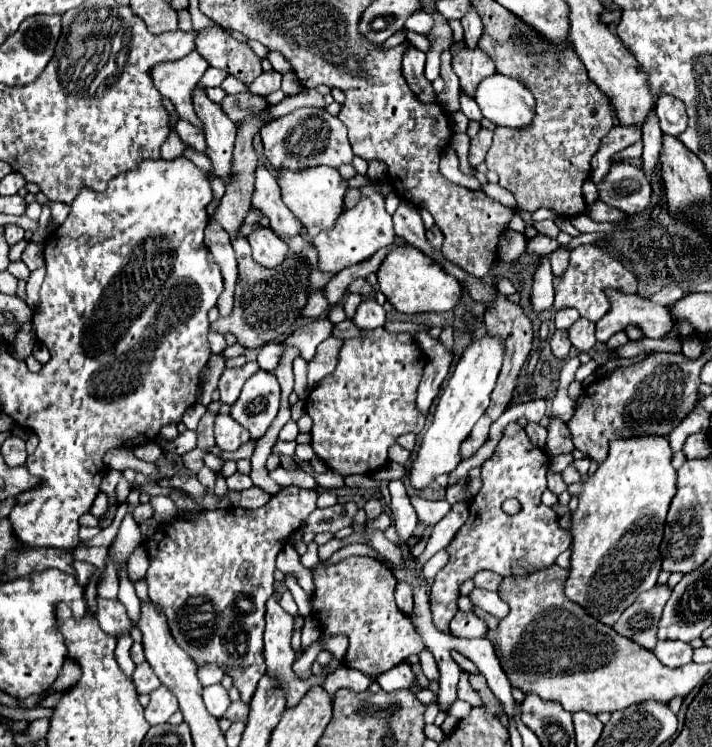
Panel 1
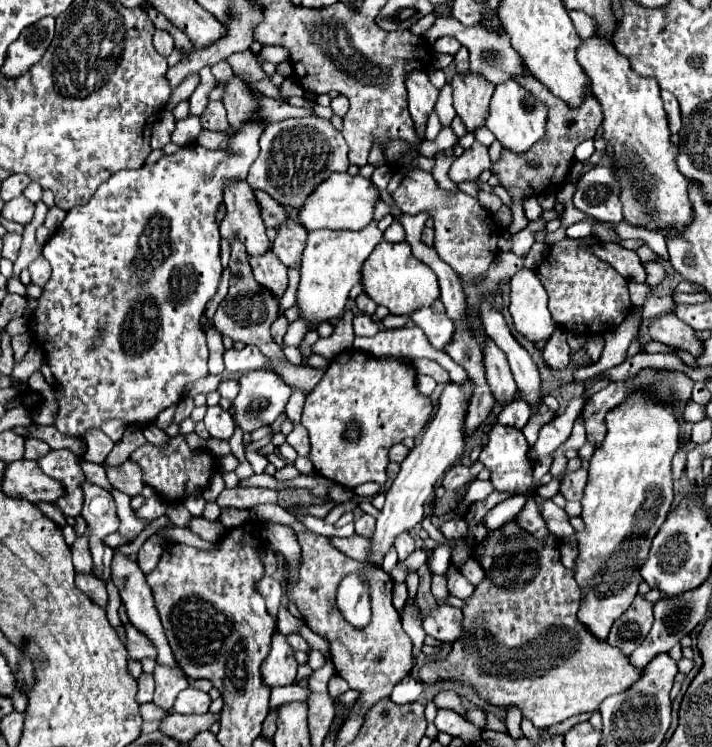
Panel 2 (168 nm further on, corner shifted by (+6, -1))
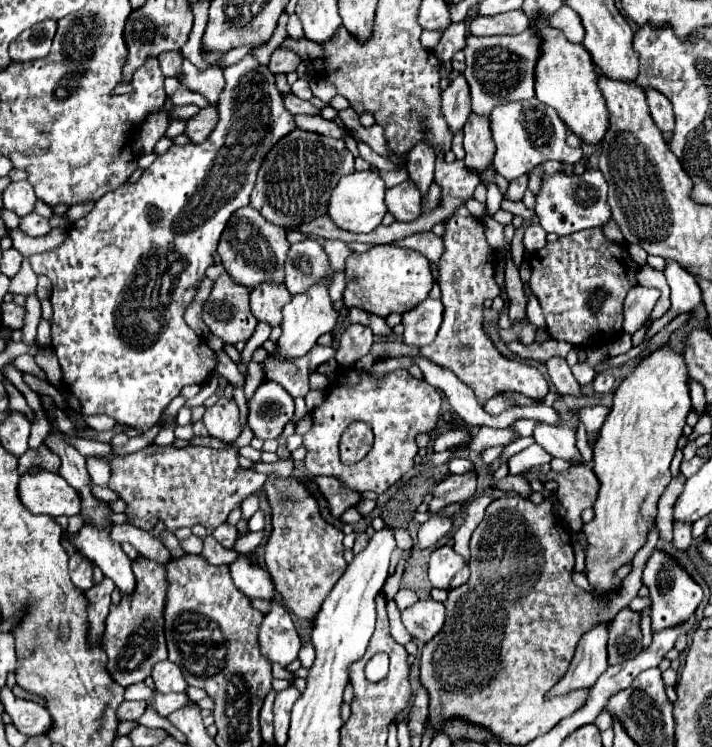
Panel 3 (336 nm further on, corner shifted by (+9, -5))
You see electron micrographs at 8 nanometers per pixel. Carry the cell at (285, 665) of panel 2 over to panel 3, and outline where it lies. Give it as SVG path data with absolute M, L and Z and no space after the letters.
M272 601L270 613L264 617L260 625L260 651L270 663L278 663L282 667L290 665L298 659L298 649L302 641L292 623L292 617L286 607Z

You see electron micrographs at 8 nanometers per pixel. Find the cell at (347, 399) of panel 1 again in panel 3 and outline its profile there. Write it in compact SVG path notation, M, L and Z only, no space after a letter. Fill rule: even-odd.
M354 367L342 369L334 375L334 383L328 389L322 405L312 409L312 429L304 435L306 457L304 465L312 475L336 477L352 491L384 493L400 477L412 469L418 453L416 435L432 433L440 415L440 395L426 381L412 377L408 371L398 369L386 375L372 375ZM352 421L364 421L374 431L374 445L370 453L354 463L344 465L338 459L338 437Z

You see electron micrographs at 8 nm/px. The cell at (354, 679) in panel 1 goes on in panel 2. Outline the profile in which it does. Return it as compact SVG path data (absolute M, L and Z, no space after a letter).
M285 685L285 687L275 687L271 691L271 699L269 699L269 711L273 711L275 707L283 705L283 703L291 703L291 701L299 701L309 697L309 689L303 689L299 685Z

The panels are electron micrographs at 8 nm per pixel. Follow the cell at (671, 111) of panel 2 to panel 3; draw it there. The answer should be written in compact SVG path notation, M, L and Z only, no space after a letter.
M646 89L646 97L648 97L650 113L652 113L652 119L656 121L656 125L662 131L672 131L672 127L674 127L672 103L668 103L668 99L664 95L660 95L658 91L652 91L652 89Z

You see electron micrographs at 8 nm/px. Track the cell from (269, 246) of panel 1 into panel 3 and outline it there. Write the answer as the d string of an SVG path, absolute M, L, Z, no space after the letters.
M260 283L250 291L250 309L256 319L270 323L272 327L282 323L282 307L292 299L284 283Z

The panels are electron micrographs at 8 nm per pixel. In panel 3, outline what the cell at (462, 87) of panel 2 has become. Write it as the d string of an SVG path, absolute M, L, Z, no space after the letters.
M470 113L468 123L464 125L464 149L466 149L466 157L464 157L466 167L482 173L484 167L494 157L492 129L488 117Z

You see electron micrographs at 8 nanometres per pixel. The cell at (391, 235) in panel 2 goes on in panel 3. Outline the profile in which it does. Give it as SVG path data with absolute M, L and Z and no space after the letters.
M432 231L416 233L416 235L410 235L410 237L406 237L406 239L393 241L391 244L414 249L414 251L422 253L422 255L424 255L428 261L432 261L432 263L438 263L440 255L442 255L442 251L444 251L442 239L436 237Z

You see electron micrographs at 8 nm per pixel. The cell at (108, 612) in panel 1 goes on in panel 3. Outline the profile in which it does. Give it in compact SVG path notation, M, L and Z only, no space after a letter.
M74 553L70 557L70 579L72 583L82 589L82 591L88 591L88 587L94 587L94 581L92 581L92 565L82 559L78 553Z

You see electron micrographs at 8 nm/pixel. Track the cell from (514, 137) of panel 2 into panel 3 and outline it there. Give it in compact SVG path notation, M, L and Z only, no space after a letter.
M536 97L520 103L496 105L490 115L490 127L496 143L494 169L508 181L524 175L534 165L548 159L564 163L576 163L582 159L582 149L572 149L566 145L566 127L558 113L552 107L540 103Z

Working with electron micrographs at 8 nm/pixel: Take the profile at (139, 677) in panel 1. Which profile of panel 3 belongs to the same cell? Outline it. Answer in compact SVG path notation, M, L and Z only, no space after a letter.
M124 701L120 707L118 707L118 717L120 721L124 719L138 719L146 709L146 703L144 701Z

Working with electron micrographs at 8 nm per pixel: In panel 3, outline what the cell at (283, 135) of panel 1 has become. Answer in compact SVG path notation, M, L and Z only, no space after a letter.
M296 129L292 135L284 135L284 139L280 139L280 143L276 143L276 147L264 157L256 177L256 187L250 195L250 205L278 227L296 227L308 219L324 215L338 179L352 171L354 155L346 149L342 139Z

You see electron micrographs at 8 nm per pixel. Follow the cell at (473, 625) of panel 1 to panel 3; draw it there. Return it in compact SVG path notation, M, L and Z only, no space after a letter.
M434 599L416 601L412 607L402 611L402 623L414 639L426 643L428 639L436 637L436 633L440 633L440 629L444 627L446 607L444 603L438 603Z

